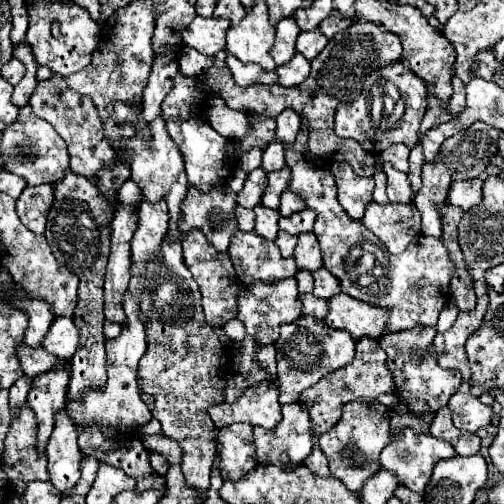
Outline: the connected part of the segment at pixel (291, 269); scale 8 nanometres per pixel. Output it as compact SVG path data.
M237 231L231 237L229 257L237 271L237 277L243 283L251 281L267 281L275 283L297 273L295 259L281 257L279 247L273 241L267 241L255 233Z

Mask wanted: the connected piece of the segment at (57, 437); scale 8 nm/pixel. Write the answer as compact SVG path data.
M61 409L55 415L55 429L51 433L51 441L47 441L47 457L49 457L49 475L51 483L63 493L71 489L79 481L79 463L83 453L77 445L77 429L69 419L67 409Z

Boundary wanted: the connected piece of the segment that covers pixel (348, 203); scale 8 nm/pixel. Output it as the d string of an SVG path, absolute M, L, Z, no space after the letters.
M331 163L337 183L337 199L353 219L361 219L365 207L373 201L373 177L359 177L347 163Z

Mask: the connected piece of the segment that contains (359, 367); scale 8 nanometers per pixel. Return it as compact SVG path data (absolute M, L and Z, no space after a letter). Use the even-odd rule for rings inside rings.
M363 337L361 341L357 341L357 349L355 349L355 359L349 367L337 369L335 373L329 373L323 381L319 381L319 385L313 385L311 389L303 391L303 395L299 397L299 405L309 409L311 415L311 435L313 435L313 451L311 455L303 461L303 465L315 475L315 477L327 477L329 467L327 467L327 457L323 457L321 449L319 449L319 437L323 433L327 433L341 417L341 407L349 401L355 399L375 399L381 393L391 393L393 391L393 381L391 381L391 373L387 373L387 357L381 349L381 345L377 343L377 339L367 339Z

